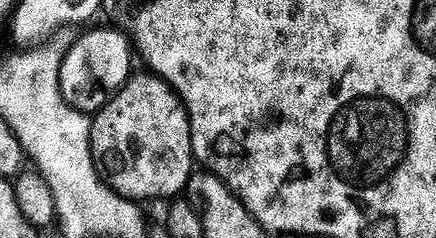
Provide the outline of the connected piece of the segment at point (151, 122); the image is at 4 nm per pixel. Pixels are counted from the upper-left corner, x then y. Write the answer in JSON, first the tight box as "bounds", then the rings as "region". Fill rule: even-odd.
{"bounds":[91,74,193,201],"region":[[[146,74],[128,79],[103,108],[94,112],[91,156],[100,179],[123,198],[167,201],[186,188],[193,174],[191,123],[179,96],[162,79]]]}

